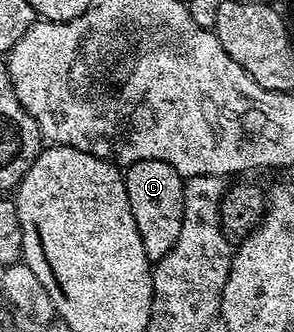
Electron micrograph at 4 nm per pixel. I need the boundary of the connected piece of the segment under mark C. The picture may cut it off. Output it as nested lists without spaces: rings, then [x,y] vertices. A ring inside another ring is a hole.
[[[136,161],[124,171],[128,189],[128,205],[132,205],[132,217],[136,217],[136,229],[140,229],[140,241],[144,241],[144,253],[157,261],[163,259],[176,245],[182,224],[182,188],[184,176],[176,173],[172,165],[164,161]]]

